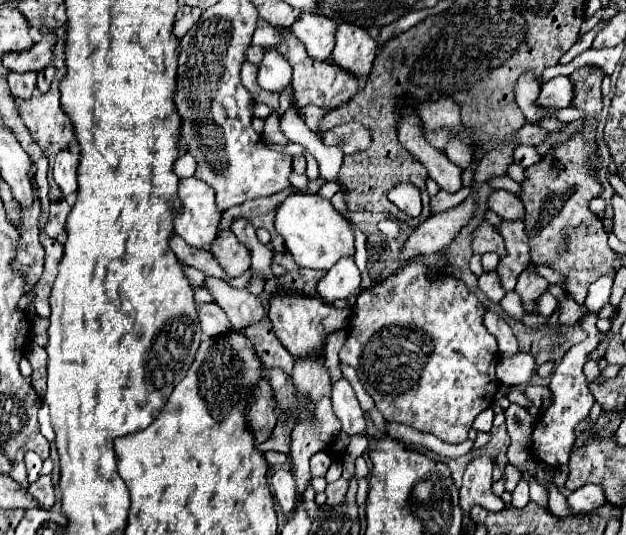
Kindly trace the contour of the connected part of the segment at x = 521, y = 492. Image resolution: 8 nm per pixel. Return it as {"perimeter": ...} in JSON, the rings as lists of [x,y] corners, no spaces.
{"perimeter":[[[520,481],[518,485],[516,485],[516,489],[514,489],[514,499],[512,499],[512,505],[514,507],[524,507],[528,501],[530,501],[530,497],[528,497],[528,483],[526,481]]]}

